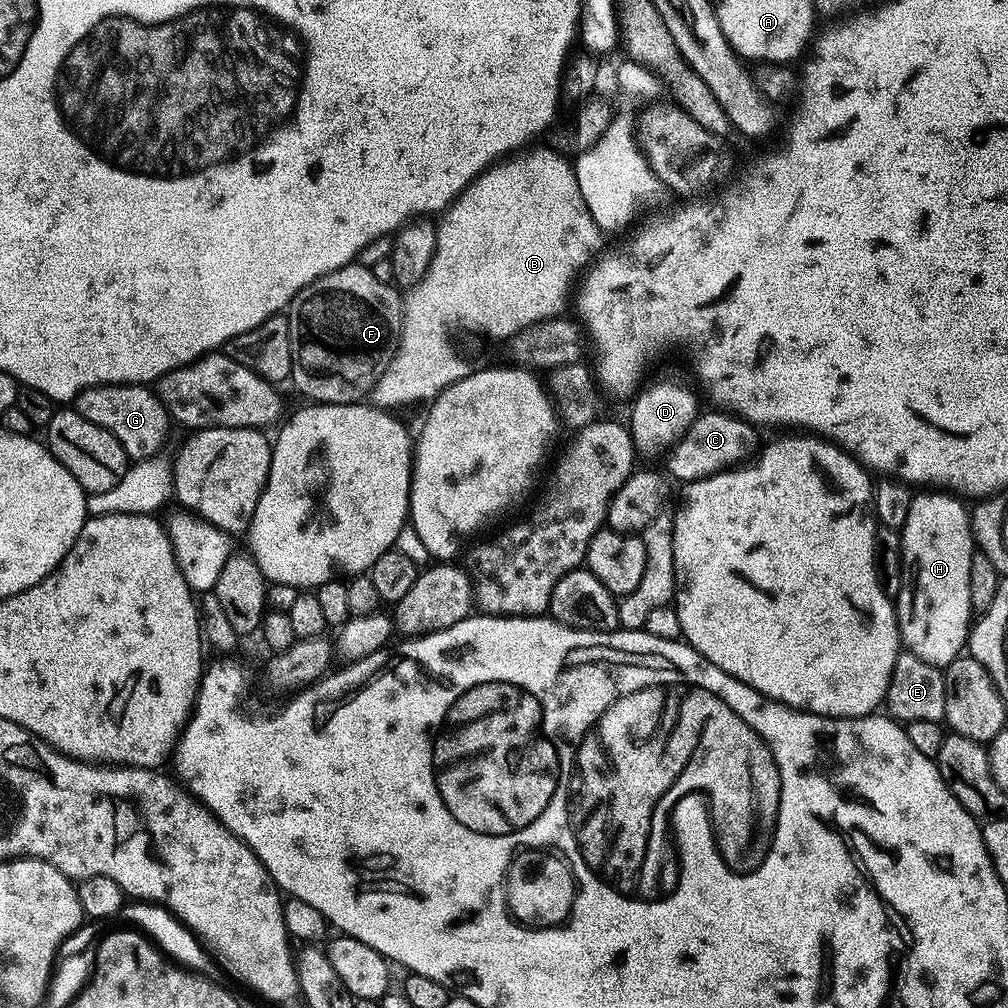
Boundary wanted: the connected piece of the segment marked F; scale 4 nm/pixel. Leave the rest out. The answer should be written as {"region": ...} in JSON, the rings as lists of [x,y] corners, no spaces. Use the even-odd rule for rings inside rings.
{"region":[[[353,262],[318,278],[302,289],[286,309],[292,351],[290,384],[305,396],[305,401],[318,404],[359,404],[367,401],[396,357],[400,331],[404,329],[401,293],[392,284],[378,282],[371,267],[360,263]]]}

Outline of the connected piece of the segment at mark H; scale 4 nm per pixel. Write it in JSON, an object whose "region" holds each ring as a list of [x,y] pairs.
{"region":[[[948,490],[917,491],[910,502],[910,514],[906,514],[900,541],[904,551],[904,581],[900,593],[894,598],[900,639],[903,647],[918,654],[918,658],[937,666],[946,666],[965,651],[968,633],[974,623],[970,598],[970,562],[974,555],[974,541],[969,505]]]}

